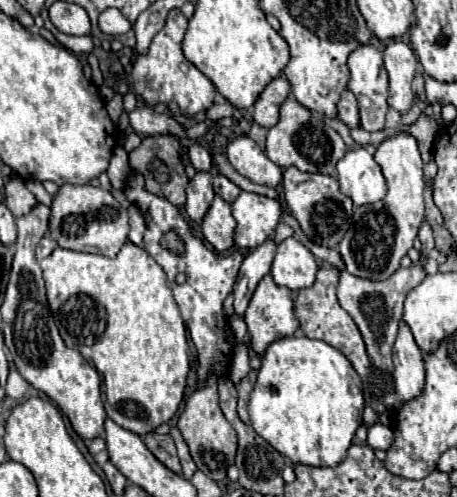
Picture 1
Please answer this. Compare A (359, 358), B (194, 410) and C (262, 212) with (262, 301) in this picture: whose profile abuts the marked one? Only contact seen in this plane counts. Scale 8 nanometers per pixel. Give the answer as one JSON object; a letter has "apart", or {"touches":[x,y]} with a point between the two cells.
{"A":{"touches":[293,310]},"B":"apart","C":"apart"}

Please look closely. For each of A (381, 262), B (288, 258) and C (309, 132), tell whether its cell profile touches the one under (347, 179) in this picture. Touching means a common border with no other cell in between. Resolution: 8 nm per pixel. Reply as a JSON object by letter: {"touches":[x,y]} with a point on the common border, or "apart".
{"A":{"touches":[384,181]},"B":"apart","C":{"touches":[337,163]}}

